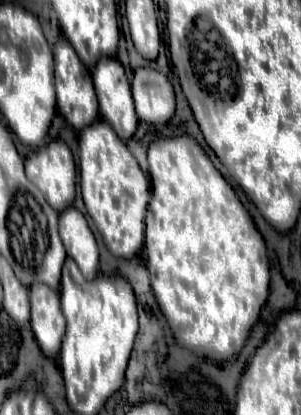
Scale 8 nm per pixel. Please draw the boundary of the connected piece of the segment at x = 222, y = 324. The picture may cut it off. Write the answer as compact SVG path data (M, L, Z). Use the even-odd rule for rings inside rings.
M193 136L159 138L147 154L151 200L145 218L145 256L159 308L187 350L217 362L231 360L243 348L269 294L265 240Z

